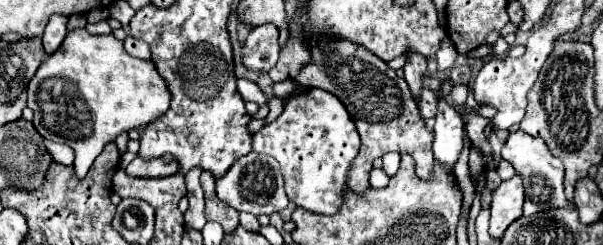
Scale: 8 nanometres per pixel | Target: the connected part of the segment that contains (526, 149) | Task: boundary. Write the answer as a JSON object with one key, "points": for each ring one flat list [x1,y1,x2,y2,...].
{"points":[[515,131,515,133,509,135,507,143,503,145,501,155,509,163,513,163,515,171,523,177,523,183,525,183,523,215,525,217,537,215,537,213,547,211,547,209,575,209,575,203,567,201,567,197,565,197,565,187,563,187,565,169,563,169,563,163,549,153,543,139,531,137,525,131]]}

